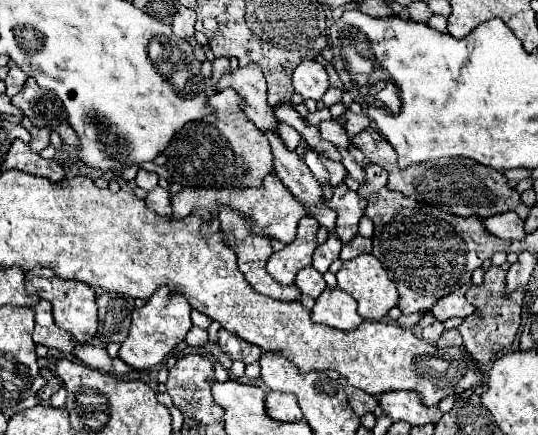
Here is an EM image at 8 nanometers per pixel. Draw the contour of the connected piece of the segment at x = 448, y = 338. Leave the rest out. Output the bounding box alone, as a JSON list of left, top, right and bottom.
[437,328,463,348]

